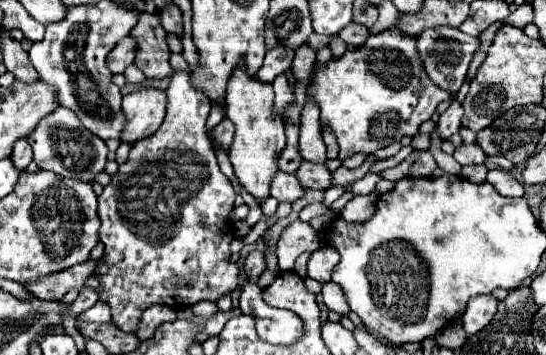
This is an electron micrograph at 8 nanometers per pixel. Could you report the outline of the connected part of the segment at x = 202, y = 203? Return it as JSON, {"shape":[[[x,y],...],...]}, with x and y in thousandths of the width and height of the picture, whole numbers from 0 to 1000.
{"shape":[[[321,200],[321,211],[313,217],[313,234],[306,245],[306,324],[302,324],[299,352],[291,358],[291,369],[284,380],[258,392],[240,414],[236,448],[225,465],[218,465],[218,482],[203,499],[203,515],[181,549],[181,589],[178,589],[181,617],[185,617],[181,679],[189,685],[192,707],[189,707],[185,746],[174,758],[170,775],[181,780],[181,792],[185,792],[185,814],[178,814],[181,842],[203,865],[207,910],[229,938],[251,938],[255,910],[258,910],[258,887],[277,859],[306,859],[306,865],[328,870],[328,865],[350,865],[364,848],[390,848],[394,854],[408,831],[419,831],[430,814],[438,814],[438,769],[441,763],[438,763],[438,746],[423,735],[423,701],[419,701],[423,679],[430,673],[430,651],[427,651],[423,623],[419,623],[419,600],[427,594],[427,566],[430,566],[430,532],[397,465],[390,403],[386,403],[379,363],[375,363],[375,341],[379,341],[383,313],[386,313],[386,301],[383,301],[379,273],[372,262],[364,262],[361,251],[353,251],[353,239],[350,239],[350,206],[346,200]]]}

